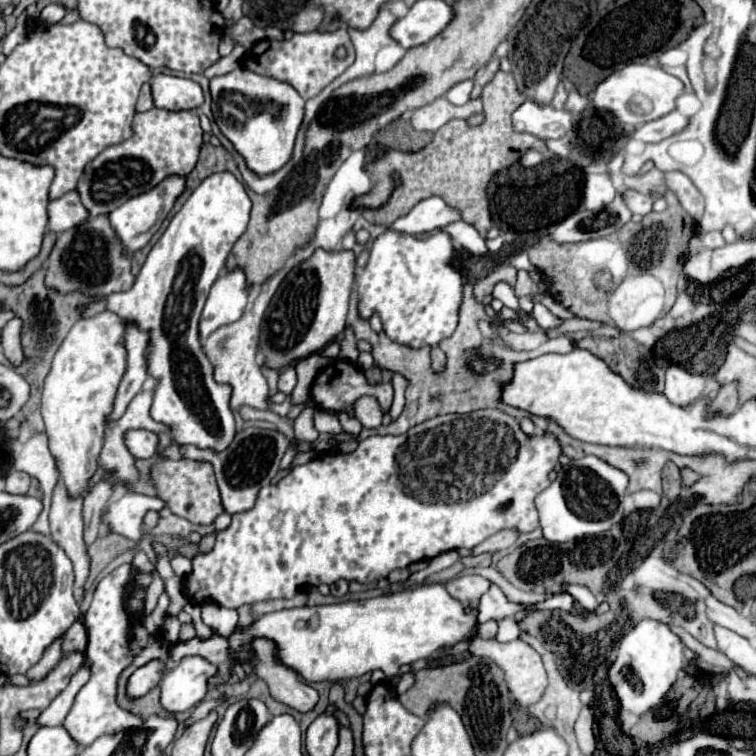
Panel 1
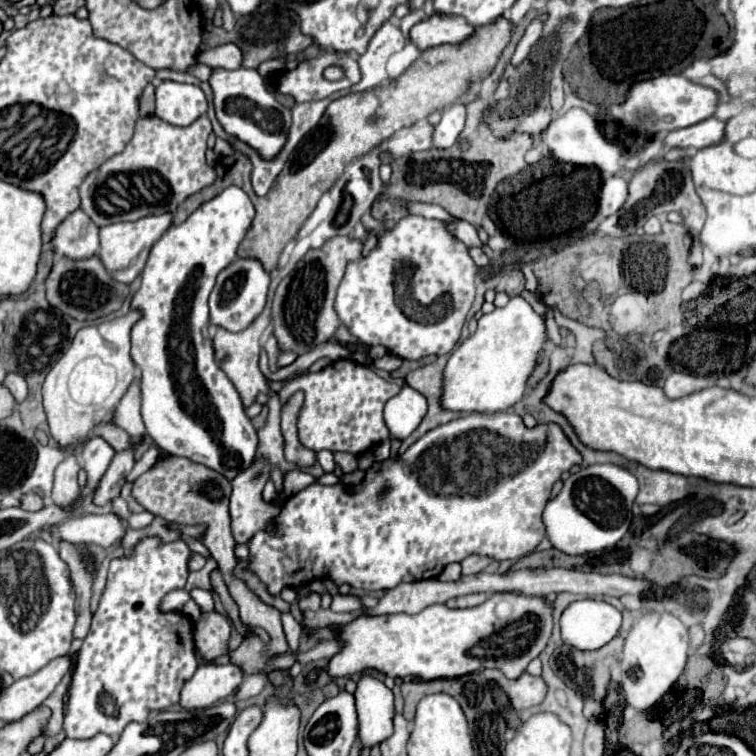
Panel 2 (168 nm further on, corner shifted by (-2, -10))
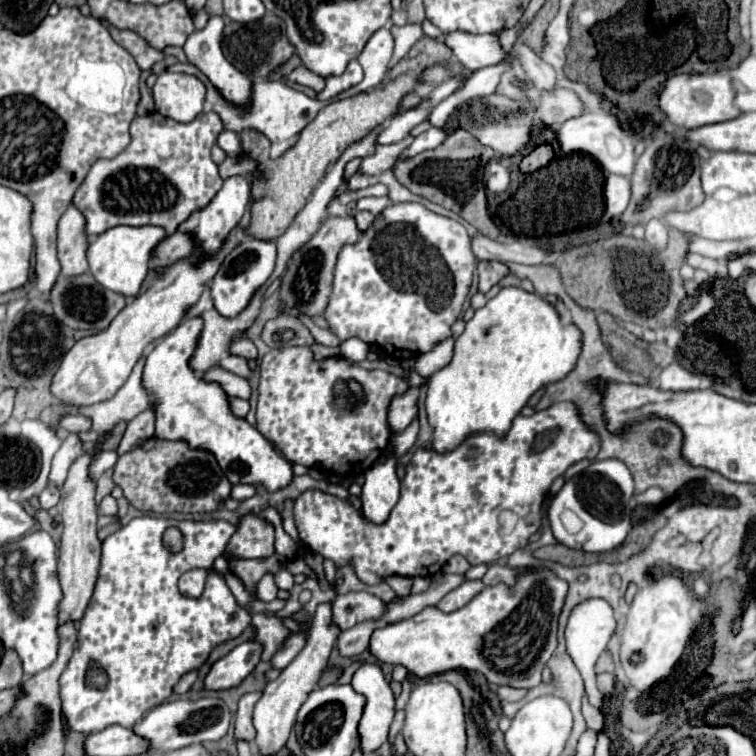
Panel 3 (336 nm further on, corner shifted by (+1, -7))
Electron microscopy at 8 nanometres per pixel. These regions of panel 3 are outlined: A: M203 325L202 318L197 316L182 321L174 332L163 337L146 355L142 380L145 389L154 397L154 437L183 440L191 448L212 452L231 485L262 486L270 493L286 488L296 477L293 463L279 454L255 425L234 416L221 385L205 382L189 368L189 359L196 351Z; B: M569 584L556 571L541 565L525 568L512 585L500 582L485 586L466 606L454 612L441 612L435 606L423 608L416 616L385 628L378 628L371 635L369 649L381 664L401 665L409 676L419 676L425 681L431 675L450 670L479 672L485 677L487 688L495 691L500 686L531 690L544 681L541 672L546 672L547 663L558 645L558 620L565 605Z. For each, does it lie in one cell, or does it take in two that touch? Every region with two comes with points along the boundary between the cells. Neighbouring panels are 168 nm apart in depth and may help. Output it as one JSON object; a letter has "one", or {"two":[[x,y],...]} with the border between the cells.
{"A":"one","B":"one"}

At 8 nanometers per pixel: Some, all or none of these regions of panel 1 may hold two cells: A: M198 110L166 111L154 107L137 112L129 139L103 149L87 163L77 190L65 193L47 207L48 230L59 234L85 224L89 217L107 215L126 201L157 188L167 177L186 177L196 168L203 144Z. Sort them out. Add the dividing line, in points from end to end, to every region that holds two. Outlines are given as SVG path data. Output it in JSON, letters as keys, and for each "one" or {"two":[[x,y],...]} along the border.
{"A":{"two":[[77,190],[81,204],[90,215]]}}

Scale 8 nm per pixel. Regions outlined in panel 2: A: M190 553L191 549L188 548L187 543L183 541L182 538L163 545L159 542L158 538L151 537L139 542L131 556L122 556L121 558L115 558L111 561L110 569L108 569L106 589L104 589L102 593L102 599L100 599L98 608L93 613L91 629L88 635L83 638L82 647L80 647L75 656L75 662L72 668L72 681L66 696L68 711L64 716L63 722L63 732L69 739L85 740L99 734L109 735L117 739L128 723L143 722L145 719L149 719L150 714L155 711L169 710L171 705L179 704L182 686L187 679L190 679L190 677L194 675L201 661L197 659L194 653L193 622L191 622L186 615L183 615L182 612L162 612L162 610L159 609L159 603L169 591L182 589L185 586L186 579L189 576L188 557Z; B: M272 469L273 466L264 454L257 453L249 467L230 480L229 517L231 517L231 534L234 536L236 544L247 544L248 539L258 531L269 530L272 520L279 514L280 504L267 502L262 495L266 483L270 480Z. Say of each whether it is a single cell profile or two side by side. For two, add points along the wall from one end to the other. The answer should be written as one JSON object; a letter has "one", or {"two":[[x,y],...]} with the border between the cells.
{"A":"one","B":"one"}

